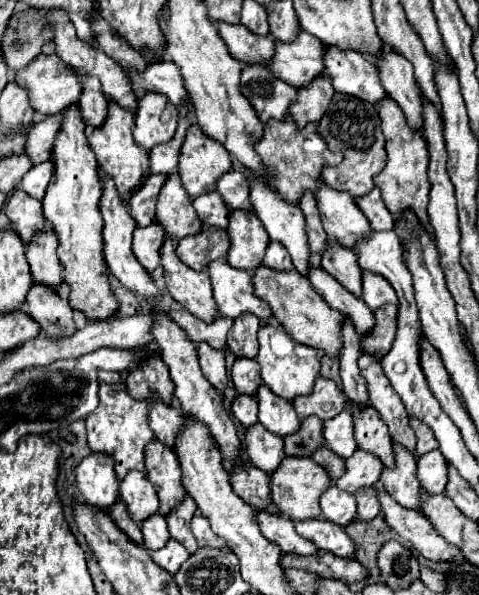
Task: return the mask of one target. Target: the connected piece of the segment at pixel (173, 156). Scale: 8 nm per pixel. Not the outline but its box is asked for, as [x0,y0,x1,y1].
[149,118,191,174]

